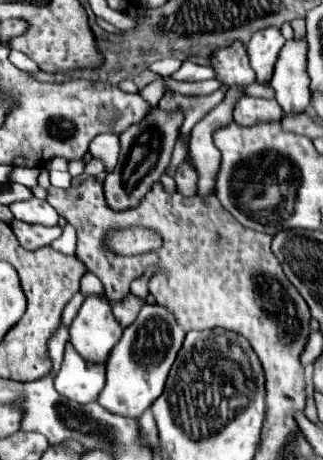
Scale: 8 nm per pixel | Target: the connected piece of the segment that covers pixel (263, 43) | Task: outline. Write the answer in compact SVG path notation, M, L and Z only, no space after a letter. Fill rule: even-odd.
M264 27L252 35L248 43L248 55L250 55L250 65L256 71L258 83L266 83L272 77L274 63L278 59L280 47L284 45L284 37L278 27Z

